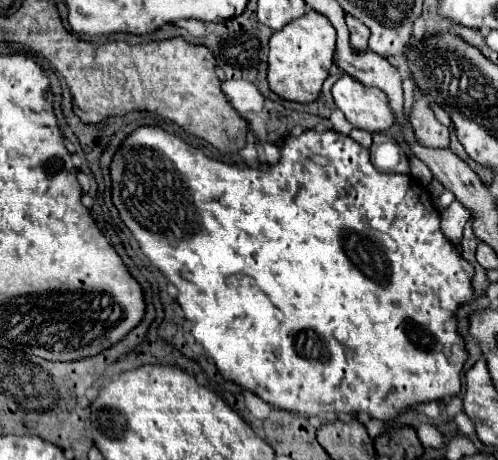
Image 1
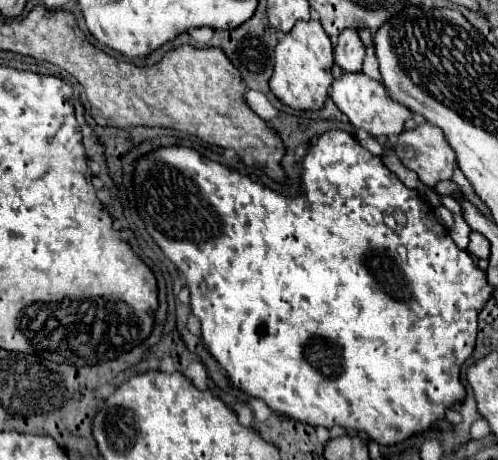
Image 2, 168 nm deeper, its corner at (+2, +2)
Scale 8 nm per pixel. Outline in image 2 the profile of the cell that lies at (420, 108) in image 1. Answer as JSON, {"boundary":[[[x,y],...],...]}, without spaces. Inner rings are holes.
{"boundary":[[[418,124],[414,130],[408,130],[408,132],[402,132],[394,144],[394,150],[400,158],[400,162],[414,170],[420,178],[422,184],[434,188],[436,182],[440,180],[450,180],[452,178],[452,170],[454,170],[454,162],[456,162],[456,154],[454,150],[450,148],[450,144],[446,142],[444,138],[444,132],[438,128],[438,126],[432,126],[432,124]]]}

